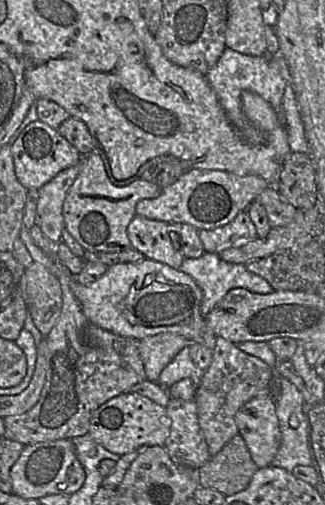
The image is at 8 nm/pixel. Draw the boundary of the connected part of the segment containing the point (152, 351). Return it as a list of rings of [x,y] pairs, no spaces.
[[[162,333],[154,336],[149,336],[146,338],[143,338],[142,340],[139,341],[140,345],[140,355],[144,363],[144,368],[145,368],[145,373],[147,376],[147,380],[153,381],[153,382],[158,382],[159,376],[163,369],[175,358],[175,356],[185,347],[189,347],[190,344],[195,344],[195,343],[190,343],[186,338],[183,336],[173,334],[173,333]]]

